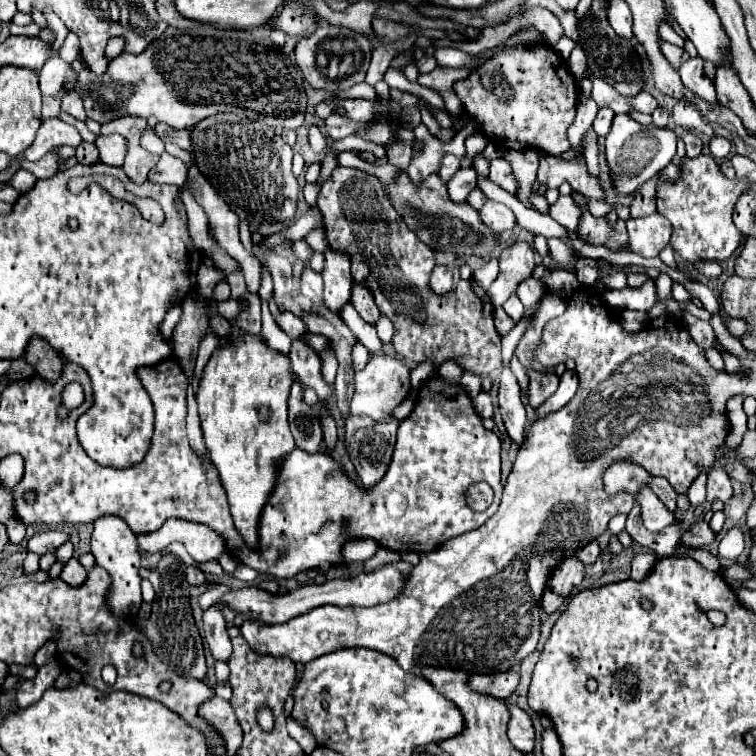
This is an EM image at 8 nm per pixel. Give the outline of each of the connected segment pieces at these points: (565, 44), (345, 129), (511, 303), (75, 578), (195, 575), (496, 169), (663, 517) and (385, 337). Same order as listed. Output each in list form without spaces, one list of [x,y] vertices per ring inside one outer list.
[[[562,35],[562,37],[558,39],[558,43],[556,43],[554,49],[556,49],[556,53],[558,53],[562,59],[568,59],[568,57],[570,57],[570,51],[574,49],[574,45],[576,45],[576,43],[574,43],[570,37]]]
[[[330,115],[324,121],[324,131],[330,139],[342,139],[350,135],[350,123],[352,119],[338,119],[338,115]]]
[[[512,295],[502,307],[504,307],[504,311],[508,313],[508,317],[512,321],[518,321],[522,317],[522,313],[524,313],[524,307],[522,307],[522,303],[520,303],[520,299],[516,295]]]
[[[72,557],[66,565],[64,565],[64,569],[62,569],[62,573],[60,573],[60,579],[62,581],[66,581],[70,587],[74,585],[80,585],[84,579],[86,579],[86,569],[84,569],[84,565],[76,559],[76,557]]]
[[[188,567],[188,569],[186,569],[186,579],[188,579],[188,583],[190,583],[192,587],[202,587],[202,585],[206,583],[204,573],[202,573],[200,569],[196,569],[196,567]]]
[[[492,159],[490,161],[490,181],[500,185],[502,189],[506,189],[508,193],[516,193],[516,179],[512,175],[512,169],[510,165],[504,161],[504,159]]]
[[[644,489],[640,497],[636,495],[640,507],[642,507],[642,519],[644,527],[648,531],[662,531],[670,523],[674,523],[674,513],[664,507],[664,503],[652,493],[652,489]]]
[[[384,315],[378,319],[376,329],[378,329],[378,337],[380,337],[380,341],[382,341],[382,343],[390,343],[392,333],[394,333],[394,327],[392,327],[392,323],[390,323]]]

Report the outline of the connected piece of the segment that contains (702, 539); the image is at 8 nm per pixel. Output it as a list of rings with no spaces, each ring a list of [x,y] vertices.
[[[696,521],[692,523],[684,533],[682,533],[682,547],[684,549],[702,549],[708,543],[714,541],[714,533],[708,527],[706,521]]]

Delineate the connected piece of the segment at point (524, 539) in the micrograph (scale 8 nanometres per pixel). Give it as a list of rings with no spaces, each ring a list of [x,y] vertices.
[[[586,295],[586,299],[574,297],[562,317],[546,323],[540,351],[540,361],[574,359],[576,372],[582,373],[580,379],[584,379],[584,393],[580,389],[568,405],[556,413],[540,417],[530,427],[526,443],[520,447],[512,473],[504,485],[498,511],[482,527],[448,539],[434,551],[420,553],[422,561],[406,577],[404,599],[362,609],[322,605],[282,625],[244,621],[240,631],[256,653],[288,657],[294,663],[308,663],[336,649],[366,647],[390,655],[406,671],[420,665],[452,667],[468,673],[504,671],[536,649],[542,625],[538,599],[542,597],[544,579],[550,569],[560,559],[574,555],[578,547],[584,547],[602,535],[614,515],[632,509],[634,497],[630,493],[622,491],[610,497],[602,489],[602,477],[612,463],[648,463],[648,471],[662,473],[676,493],[686,493],[688,485],[702,471],[710,471],[716,461],[722,459],[722,455],[716,453],[730,435],[726,401],[732,395],[742,393],[744,381],[710,369],[704,349],[694,343],[682,319],[666,313],[652,319],[642,331],[626,333],[622,331],[620,321],[614,321],[614,313],[602,307],[600,295],[592,295],[592,299],[590,295]]]

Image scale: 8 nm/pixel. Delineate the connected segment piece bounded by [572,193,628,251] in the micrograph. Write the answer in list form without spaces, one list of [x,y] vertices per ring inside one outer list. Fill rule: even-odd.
[[[572,193],[574,203],[580,207],[578,237],[588,245],[602,245],[610,251],[628,251],[628,233],[622,219],[610,223],[608,217],[594,217],[588,209],[588,197],[582,193]]]

